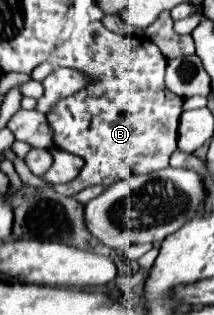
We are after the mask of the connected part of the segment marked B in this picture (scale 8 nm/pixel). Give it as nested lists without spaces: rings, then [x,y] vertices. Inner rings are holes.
[[[95,22],[93,30],[85,30],[83,34],[73,36],[65,44],[61,44],[53,52],[51,64],[75,68],[91,78],[91,84],[85,86],[87,92],[67,96],[47,112],[49,126],[55,134],[55,146],[85,160],[79,176],[67,184],[53,186],[55,192],[63,196],[75,196],[77,192],[93,184],[111,186],[115,184],[115,180],[123,180],[129,174],[149,174],[169,166],[169,156],[177,148],[177,124],[183,112],[183,100],[167,90],[163,82],[163,66],[167,64],[167,60],[151,40],[113,34],[101,22]]]

